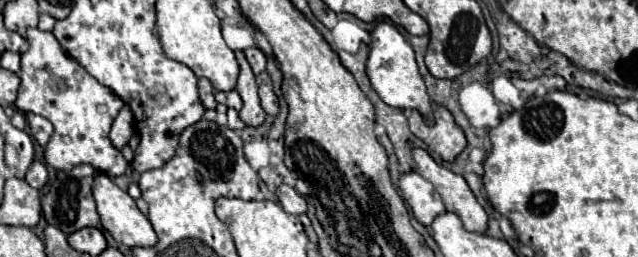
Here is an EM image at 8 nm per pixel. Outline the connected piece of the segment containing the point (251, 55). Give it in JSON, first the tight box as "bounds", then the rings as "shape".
{"bounds":[245,47,265,75],"shape":[[[249,47],[245,51],[245,57],[247,57],[247,61],[249,61],[249,65],[251,65],[251,69],[253,69],[255,75],[259,75],[259,73],[265,71],[265,55],[257,47]]]}

